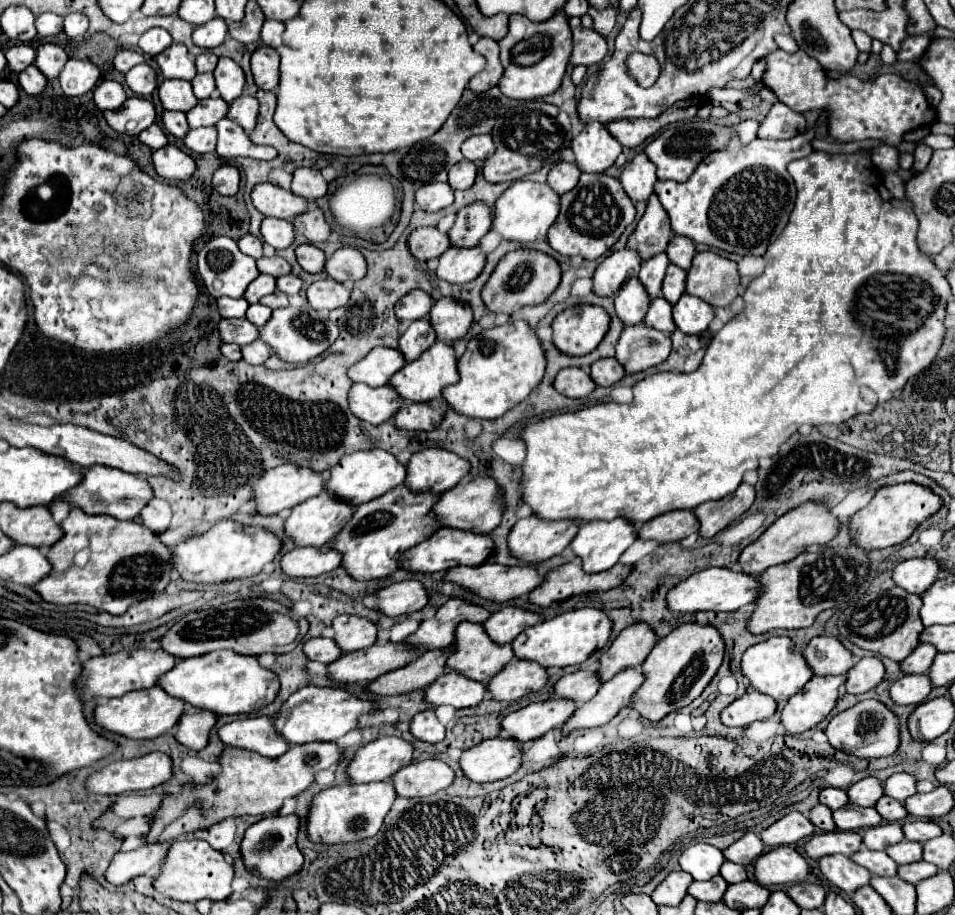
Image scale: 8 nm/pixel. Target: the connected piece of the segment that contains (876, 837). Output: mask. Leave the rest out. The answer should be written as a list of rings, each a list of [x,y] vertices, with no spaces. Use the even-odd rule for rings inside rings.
[[[880,823],[864,831],[864,845],[868,849],[888,849],[894,843],[904,841],[904,831],[898,823]]]

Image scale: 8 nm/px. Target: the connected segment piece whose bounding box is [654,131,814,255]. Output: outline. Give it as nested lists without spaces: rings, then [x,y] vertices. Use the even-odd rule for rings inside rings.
[[[814,131],[786,141],[754,139],[748,145],[734,141],[730,149],[706,157],[688,181],[656,181],[654,191],[670,217],[672,231],[722,251],[764,255],[768,245],[786,227],[788,215],[794,209],[796,187],[786,167],[790,161],[812,153],[812,139]]]

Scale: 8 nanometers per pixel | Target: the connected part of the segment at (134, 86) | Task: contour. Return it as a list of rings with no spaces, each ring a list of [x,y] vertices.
[[[142,63],[138,67],[132,67],[128,73],[126,73],[126,83],[128,87],[140,95],[140,97],[150,97],[154,93],[154,89],[158,87],[158,81],[156,81],[156,71],[148,65],[148,63]]]

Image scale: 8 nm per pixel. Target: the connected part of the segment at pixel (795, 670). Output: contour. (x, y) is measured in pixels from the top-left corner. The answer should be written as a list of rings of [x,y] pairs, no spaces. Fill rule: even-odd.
[[[770,637],[758,645],[752,645],[742,657],[742,673],[750,681],[752,689],[770,695],[776,701],[792,697],[814,677],[814,671],[802,657],[802,651],[792,643],[790,637]]]

